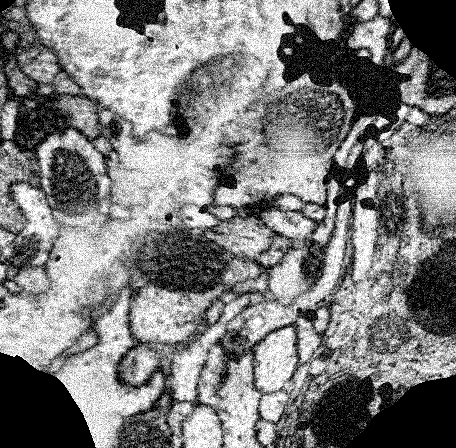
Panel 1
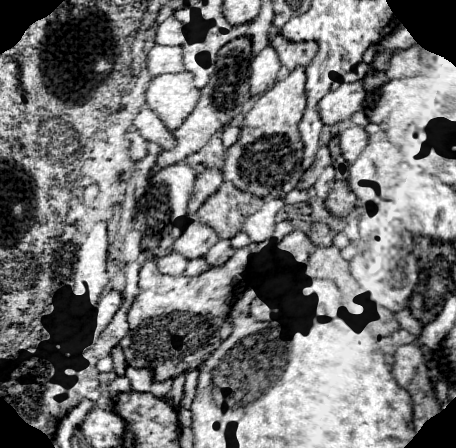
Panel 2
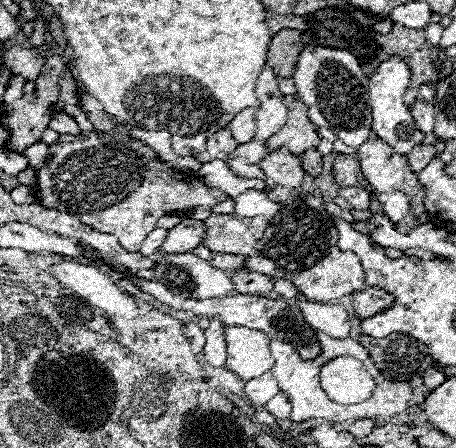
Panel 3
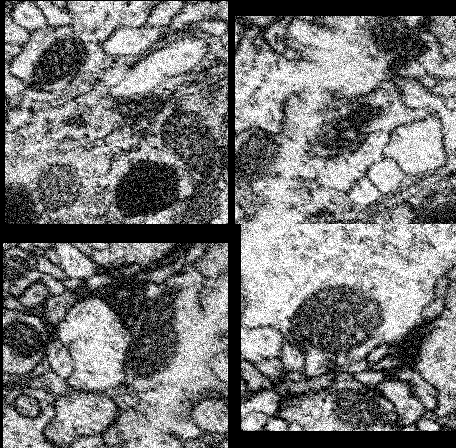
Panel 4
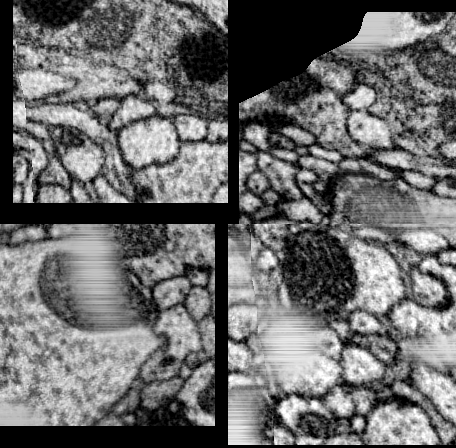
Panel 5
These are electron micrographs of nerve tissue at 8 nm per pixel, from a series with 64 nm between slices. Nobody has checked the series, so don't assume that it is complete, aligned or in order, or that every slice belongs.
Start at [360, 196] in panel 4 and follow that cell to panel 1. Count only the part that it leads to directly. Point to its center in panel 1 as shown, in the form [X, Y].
[266, 433]

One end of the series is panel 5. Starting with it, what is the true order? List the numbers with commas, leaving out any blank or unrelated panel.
5, 1, 3, 2, 4

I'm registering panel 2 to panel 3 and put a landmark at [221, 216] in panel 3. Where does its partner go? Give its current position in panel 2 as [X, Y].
[232, 236]

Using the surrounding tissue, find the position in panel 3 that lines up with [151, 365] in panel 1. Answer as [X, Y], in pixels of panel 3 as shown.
[360, 302]

